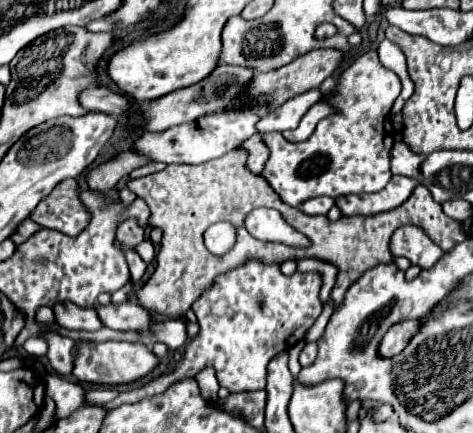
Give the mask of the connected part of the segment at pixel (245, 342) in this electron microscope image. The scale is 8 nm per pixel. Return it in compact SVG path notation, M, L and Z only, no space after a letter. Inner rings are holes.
M247 260L245 264L219 274L219 278L215 278L215 282L191 306L197 316L199 334L185 344L185 354L175 364L175 370L135 390L123 392L107 404L95 406L113 410L121 404L141 402L143 398L161 394L183 378L195 378L197 372L211 366L215 368L219 386L227 388L229 392L263 390L267 384L265 374L269 360L301 340L321 314L319 286L319 272L293 272L291 276L285 276L281 272L281 264L277 262L267 264Z

